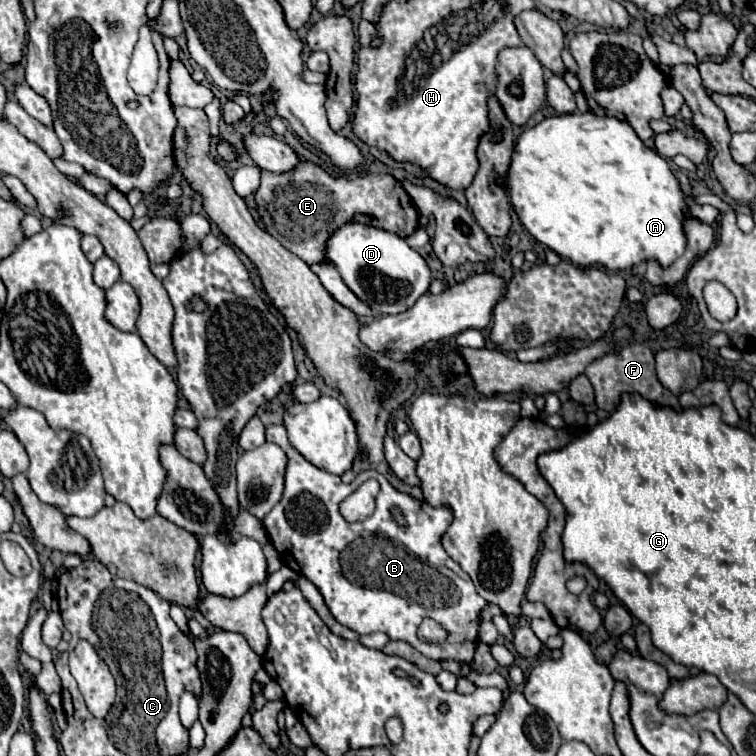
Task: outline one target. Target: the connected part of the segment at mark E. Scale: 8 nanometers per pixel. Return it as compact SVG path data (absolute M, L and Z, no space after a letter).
M300 162L298 168L294 168L294 172L286 172L286 176L262 172L256 202L266 230L274 238L284 238L290 252L300 254L302 260L312 264L324 260L322 248L326 248L330 232L346 222L372 222L372 226L394 232L402 238L410 236L418 226L418 210L410 196L392 174L384 172L368 172L358 178L334 178L314 164Z

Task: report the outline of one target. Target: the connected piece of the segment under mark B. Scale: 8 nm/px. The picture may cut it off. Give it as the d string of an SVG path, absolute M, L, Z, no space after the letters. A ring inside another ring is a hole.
M268 426L266 428L266 440L278 444L286 456L288 456L288 468L286 468L286 488L282 494L282 500L264 516L264 526L270 534L270 540L274 548L280 554L282 564L294 566L294 570L302 576L306 576L314 586L322 592L328 610L332 616L350 630L358 634L372 634L372 632L384 632L390 636L390 640L402 640L414 646L418 652L422 652L426 658L432 660L456 660L460 664L470 664L476 652L478 642L478 630L480 630L480 614L488 606L488 602L478 596L470 576L458 568L458 564L446 554L446 550L440 544L442 534L448 530L452 522L452 510L448 506L430 506L424 500L416 500L404 492L398 492L386 476L382 476L376 470L360 472L352 484L344 484L338 476L328 474L316 466L312 466L302 454L298 454L292 444L286 438L284 426ZM368 478L376 478L380 482L380 492L376 496L376 508L374 514L362 522L346 522L340 514L340 500L350 496L362 482ZM396 504L402 508L408 526L398 526L390 516L390 506ZM402 596L416 596L416 602L410 602ZM430 616L432 620L440 622L448 632L448 640L442 644L422 644L416 636L418 624L422 618Z

